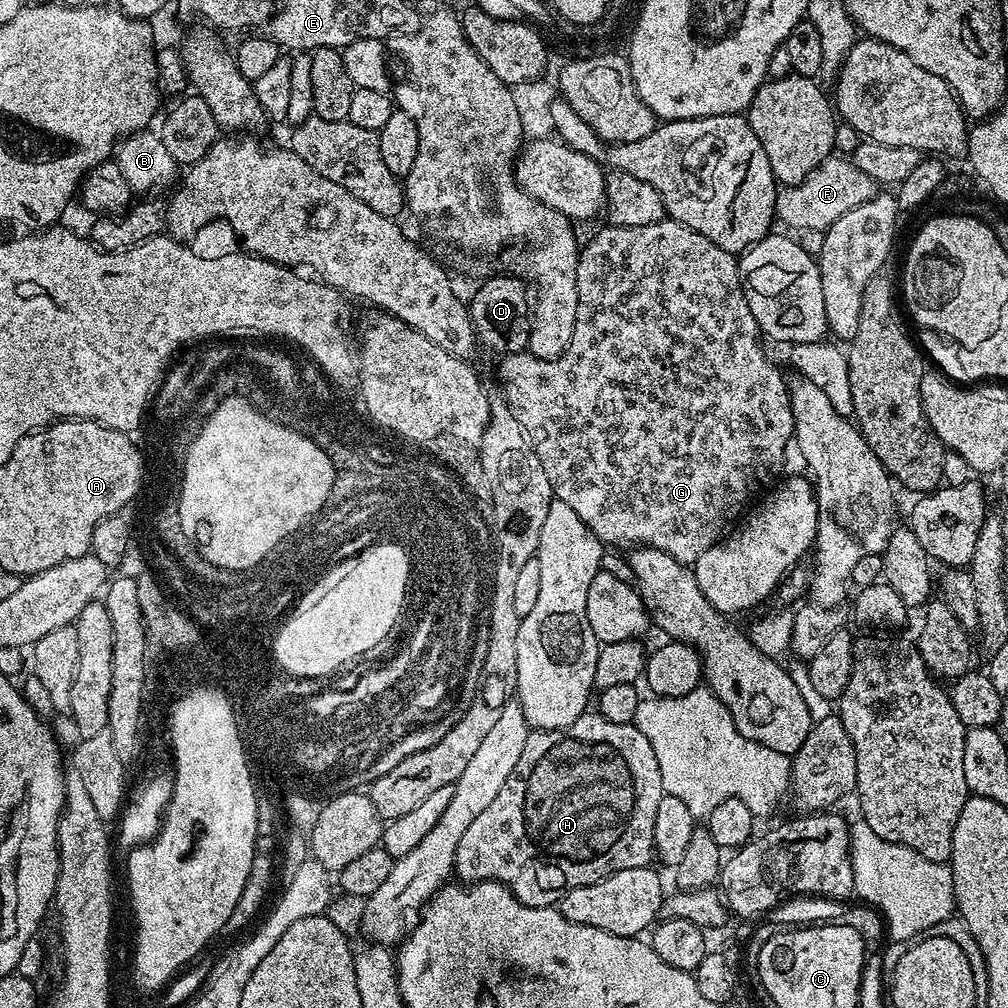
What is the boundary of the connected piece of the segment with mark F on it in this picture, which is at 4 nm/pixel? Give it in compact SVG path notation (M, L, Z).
M833 154L823 160L813 172L800 184L785 187L776 197L776 214L779 223L788 228L800 228L809 232L826 230L846 210L854 210L854 206L862 206L870 198L878 195L878 185L870 178L870 174L862 174L851 159L844 160L839 154Z

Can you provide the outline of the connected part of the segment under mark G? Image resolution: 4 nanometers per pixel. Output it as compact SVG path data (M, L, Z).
M665 218L665 219L662 219L662 220L659 220L659 221L658 221L658 222L654 222L654 223L653 223L653 224L651 224L651 225L650 225L650 226L618 226L618 225L617 225L617 224L612 224L612 225L611 225L611 226L607 226L607 227L608 227L608 228L604 228L604 229L602 229L602 230L601 230L601 232L596 232L596 233L594 233L594 234L593 234L593 236L592 236L592 237L590 237L590 238L589 238L589 240L588 240L588 245L586 245L586 246L585 246L585 245L583 245L583 247L581 247L581 248L580 248L580 261L579 261L579 262L578 262L578 263L576 263L576 285L577 285L577 286L578 286L578 314L577 314L577 315L576 315L576 321L575 321L575 322L574 322L574 334L573 334L573 335L572 335L572 337L571 337L571 338L570 338L570 346L566 346L566 350L565 350L565 351L564 351L564 352L563 352L563 354L562 354L562 355L560 355L560 357L559 357L559 358L558 358L558 359L557 359L557 360L543 360L543 359L542 359L542 358L538 358L538 357L537 357L537 356L533 356L533 355L529 355L529 356L528 356L528 357L527 357L527 359L528 359L528 369L526 369L526 370L525 370L525 372L524 372L524 376L525 376L525 378L526 378L526 379L528 379L528 380L540 380L540 388L531 388L531 386L530 386L530 385L528 385L528 384L520 384L520 383L522 383L522 382L523 382L523 380L524 380L524 376L523 376L523 374L522 374L522 373L520 373L520 368L519 368L519 364L520 364L520 363L522 363L522 362L523 362L523 360L524 360L524 358L526 358L526 356L525 356L525 353L524 353L524 352L510 352L510 353L507 353L507 355L505 355L505 356L504 356L504 357L503 357L503 359L501 359L501 360L504 360L504 361L502 361L502 362L501 362L501 364L500 364L500 388L501 388L501 389L500 389L500 388L499 388L499 391L500 391L500 392L501 392L501 393L502 393L502 395L503 395L503 397L504 397L504 401L505 401L505 402L507 402L507 403L508 403L508 405L509 405L509 406L510 406L510 410L514 410L514 418L518 418L518 422L522 422L522 430L526 430L526 434L527 434L527 435L528 435L528 441L529 441L529 442L531 442L531 443L532 443L532 444L535 444L535 445L539 445L539 444L540 444L540 443L541 443L541 441L540 441L540 440L552 440L552 448L543 448L543 446L540 446L540 447L537 447L537 449L536 449L536 453L537 453L537 454L538 454L538 462L542 462L542 470L546 470L546 478L550 478L550 486L551 486L551 487L552 487L552 495L553 495L553 497L555 497L555 499L558 499L558 500L561 500L561 501L562 501L562 502L566 502L566 506L570 506L570 510L574 510L574 514L578 514L578 518L579 518L579 519L580 519L580 521L581 521L581 522L583 522L583 523L584 523L584 524L585 524L585 525L586 525L586 526L587 526L587 527L588 527L588 529L589 529L589 530L591 530L591 532L593 532L593 534L594 534L594 535L595 535L595 536L597 536L597 538L599 538L599 540L600 540L600 543L601 543L601 544L603 544L603 545L605 545L605 546L615 546L615 547L616 547L616 548L617 548L617 549L620 549L620 550L628 550L628 549L631 549L631 548L632 548L632 547L633 547L633 546L643 546L643 547L645 547L645 548L653 548L653 549L654 549L654 550L660 550L660 551L662 551L662 552L665 552L665 553L666 553L666 554L668 554L668 555L669 555L669 556L670 556L670 558L674 558L674 559L675 559L675 560L676 560L676 561L677 561L677 562L678 562L678 563L679 563L679 564L686 564L686 565L689 565L689 566L692 566L692 565L695 565L695 562L696 562L696 560L697 560L697 559L698 559L698 558L702 558L702 554L706 554L706 550L710 550L710 546L714 546L714 545L715 545L715 544L719 544L719 543L720 543L720 541L721 541L721 540L723 540L723 539L724 539L724 537L725 537L725 535L726 535L726 533L727 533L727 532L728 532L728 531L729 531L729 529L731 529L731 528L728 528L728 527L730 527L730 526L731 526L731 524L732 524L732 523L734 523L734 524L733 524L733 525L735 525L735 524L736 524L736 523L737 523L737 521L739 521L739 520L740 520L740 519L741 519L741 516L742 516L742 513L743 513L743 512L744 512L744 511L745 511L745 509L747 509L747 508L748 508L748 507L749 507L749 504L748 504L748 500L752 500L752 499L753 499L753 500L752 500L752 501L755 501L755 500L756 500L756 499L757 499L757 497L759 497L759 496L760 496L760 495L761 495L761 494L764 494L764 493L767 493L767 492L768 492L768 491L769 491L769 489L771 489L771 488L772 488L772 487L773 487L773 485L775 485L775 484L776 484L776 483L777 483L777 480L778 480L778 477L779 477L779 476L780 476L780 475L781 475L781 473L780 473L780 474L779 474L779 472L780 472L780 471L782 471L782 470L783 470L783 468L784 468L784 455L786 455L786 454L787 454L787 452L788 452L788 444L789 444L789 448L790 448L790 445L791 445L791 444L792 444L792 443L793 443L793 440L794 440L794 429L795 429L795 427L796 427L796 423L795 423L795 422L794 422L794 418L793 418L793 417L792 417L792 407L791 407L791 406L790 406L790 398L789 398L789 397L788 397L788 380L787 380L787 379L786 379L786 376L783 376L783 374L782 374L782 373L780 373L780 372L779 372L779 370L778 370L778 369L776 369L776 364L775 364L775 362L774 362L774 361L772 361L772 360L771 360L771 358L770 358L770 357L768 357L768 356L767 356L767 354L766 354L766 353L764 353L764 348L763 348L763 346L762 346L762 345L760 345L760 340L761 340L761 341L762 341L762 333L761 333L761 330L760 330L760 327L758 327L758 326L757 326L757 324L756 324L756 319L755 319L755 318L754 318L754 314L750 314L750 306L749 306L749 305L748 305L748 303L747 303L747 302L746 302L746 294L745 294L745 293L744 293L744 287L743 287L743 286L742 286L742 282L741 282L741 281L740 281L740 266L739 266L739 263L738 263L738 260L737 260L737 257L736 257L736 256L735 256L735 255L733 255L733 253L731 253L731 252L727 252L727 251L726 251L726 250L722 250L722 246L714 246L714 242L710 242L710 238L702 238L702 234L698 234L698 233L697 233L697 232L695 232L695 231L694 231L694 230L690 230L690 229L689 229L689 228L687 228L687 227L686 227L686 226L682 226L682 225L681 225L681 224L679 224L679 223L678 223L678 222L677 222L677 221L676 221L676 220L674 220L674 219L671 219L671 218Z

